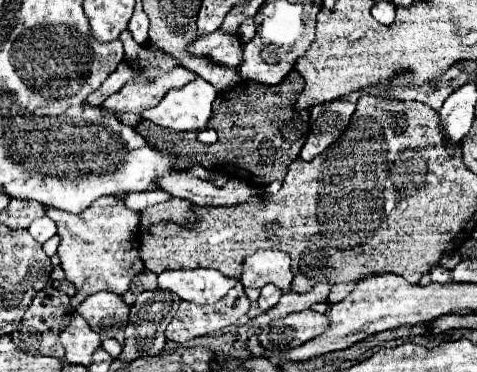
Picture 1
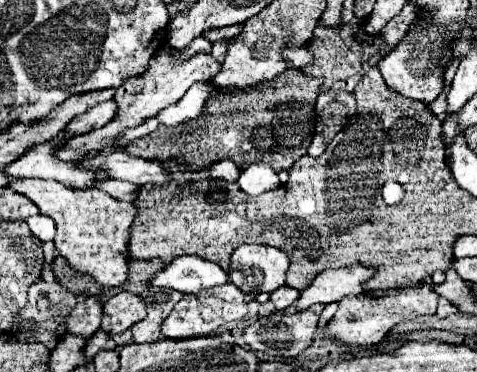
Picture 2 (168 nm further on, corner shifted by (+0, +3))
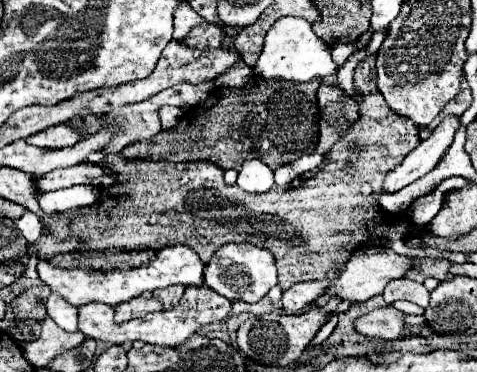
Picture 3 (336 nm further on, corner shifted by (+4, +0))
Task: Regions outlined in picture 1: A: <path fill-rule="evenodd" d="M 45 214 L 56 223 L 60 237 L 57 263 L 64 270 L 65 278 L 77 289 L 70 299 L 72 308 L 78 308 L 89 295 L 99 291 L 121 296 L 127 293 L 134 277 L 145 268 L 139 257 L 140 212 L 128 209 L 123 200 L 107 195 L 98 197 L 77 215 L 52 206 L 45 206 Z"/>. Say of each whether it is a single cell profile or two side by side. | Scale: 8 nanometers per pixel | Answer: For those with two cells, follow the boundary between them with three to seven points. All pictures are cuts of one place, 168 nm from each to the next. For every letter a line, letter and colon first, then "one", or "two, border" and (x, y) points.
A: one

